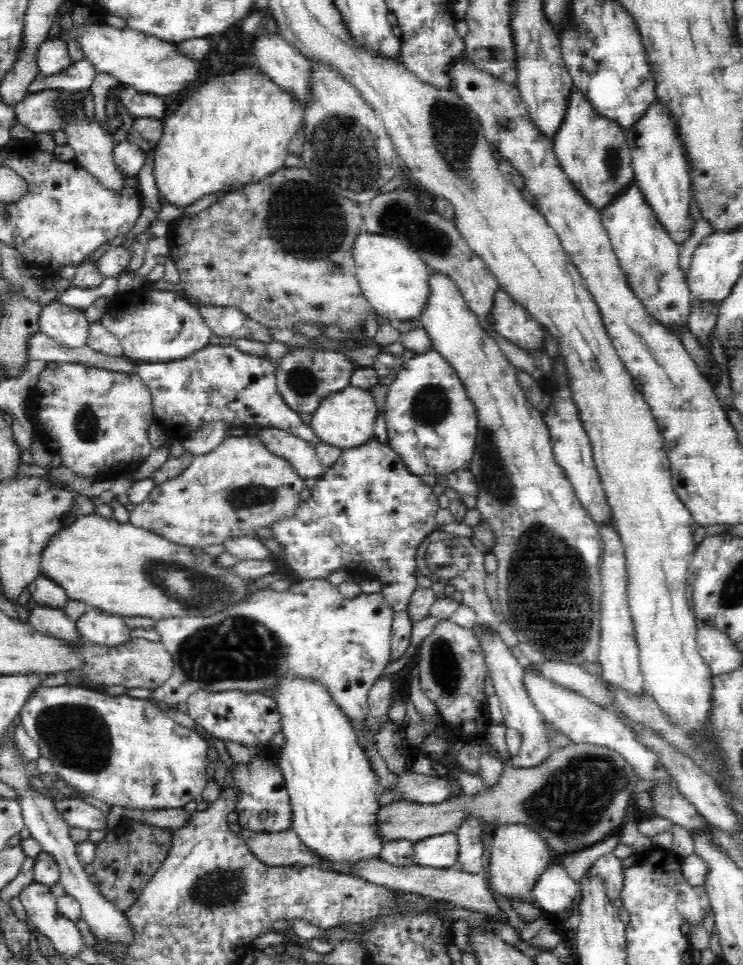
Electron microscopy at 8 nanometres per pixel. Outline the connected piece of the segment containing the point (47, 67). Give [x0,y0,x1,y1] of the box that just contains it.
[39,36,73,75]

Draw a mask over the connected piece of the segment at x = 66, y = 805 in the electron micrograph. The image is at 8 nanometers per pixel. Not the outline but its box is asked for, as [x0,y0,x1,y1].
[55,799,108,830]

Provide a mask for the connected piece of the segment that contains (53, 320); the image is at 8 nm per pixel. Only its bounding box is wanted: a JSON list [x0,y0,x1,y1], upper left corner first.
[39,301,89,349]

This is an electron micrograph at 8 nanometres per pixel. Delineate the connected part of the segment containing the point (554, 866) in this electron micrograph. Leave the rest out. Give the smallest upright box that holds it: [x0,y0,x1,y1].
[534,862,578,915]

